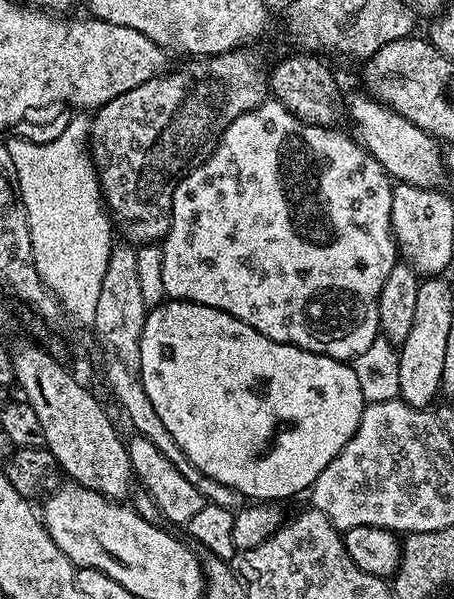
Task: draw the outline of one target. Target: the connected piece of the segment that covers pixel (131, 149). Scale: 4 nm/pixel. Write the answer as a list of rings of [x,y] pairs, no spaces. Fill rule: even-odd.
[[[230,51],[221,52],[218,56],[203,56],[201,58],[187,59],[187,64],[179,66],[175,72],[171,70],[163,71],[161,74],[153,76],[151,80],[138,84],[132,90],[128,90],[124,94],[120,94],[116,98],[112,98],[108,103],[103,104],[101,108],[93,113],[94,121],[91,119],[88,124],[88,151],[94,157],[94,166],[98,170],[99,177],[102,182],[102,199],[108,209],[109,215],[112,217],[113,223],[123,232],[127,241],[133,242],[138,246],[150,246],[155,242],[161,241],[165,237],[166,231],[170,228],[170,219],[172,218],[172,198],[174,191],[179,182],[194,168],[199,168],[203,162],[214,152],[218,140],[222,136],[222,132],[232,122],[245,112],[250,112],[258,103],[265,101],[268,96],[268,72],[258,65],[258,60],[250,52]],[[230,68],[234,72],[238,72],[238,76],[230,76]],[[250,88],[254,91],[254,96],[246,96],[250,92]]]

